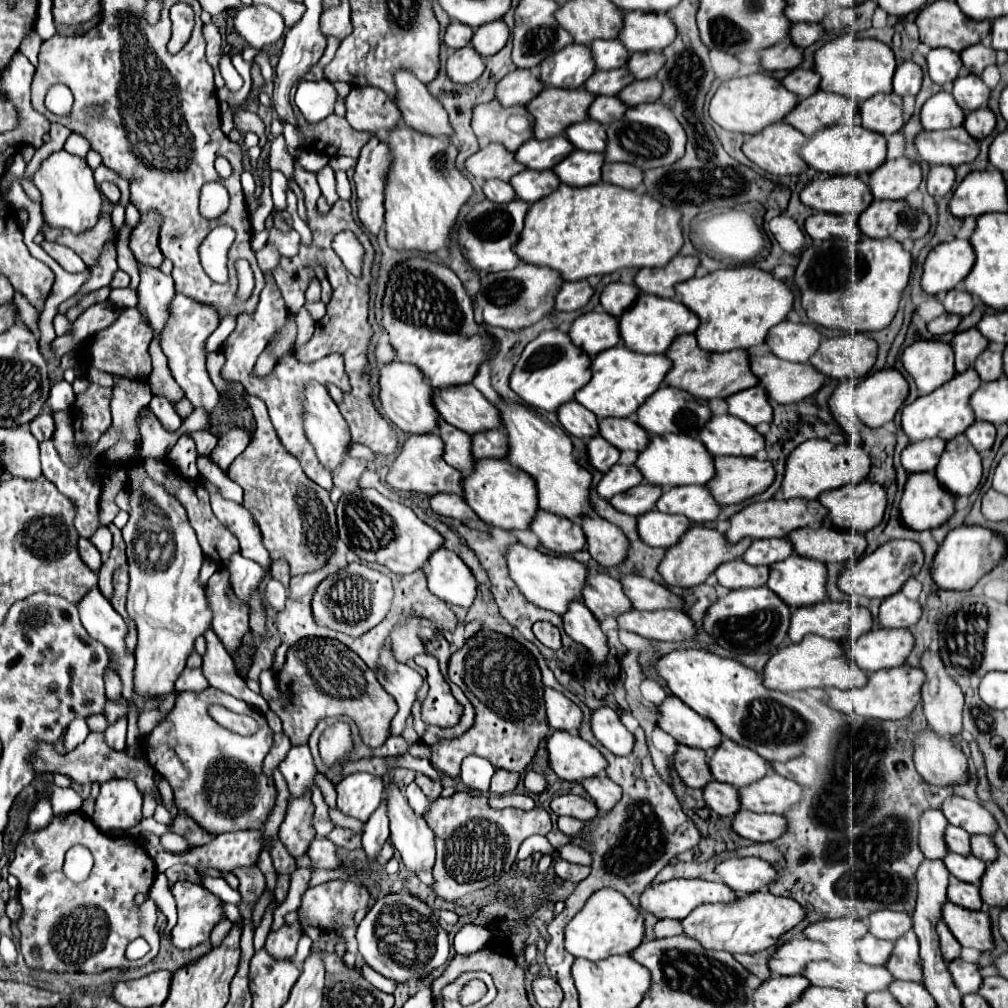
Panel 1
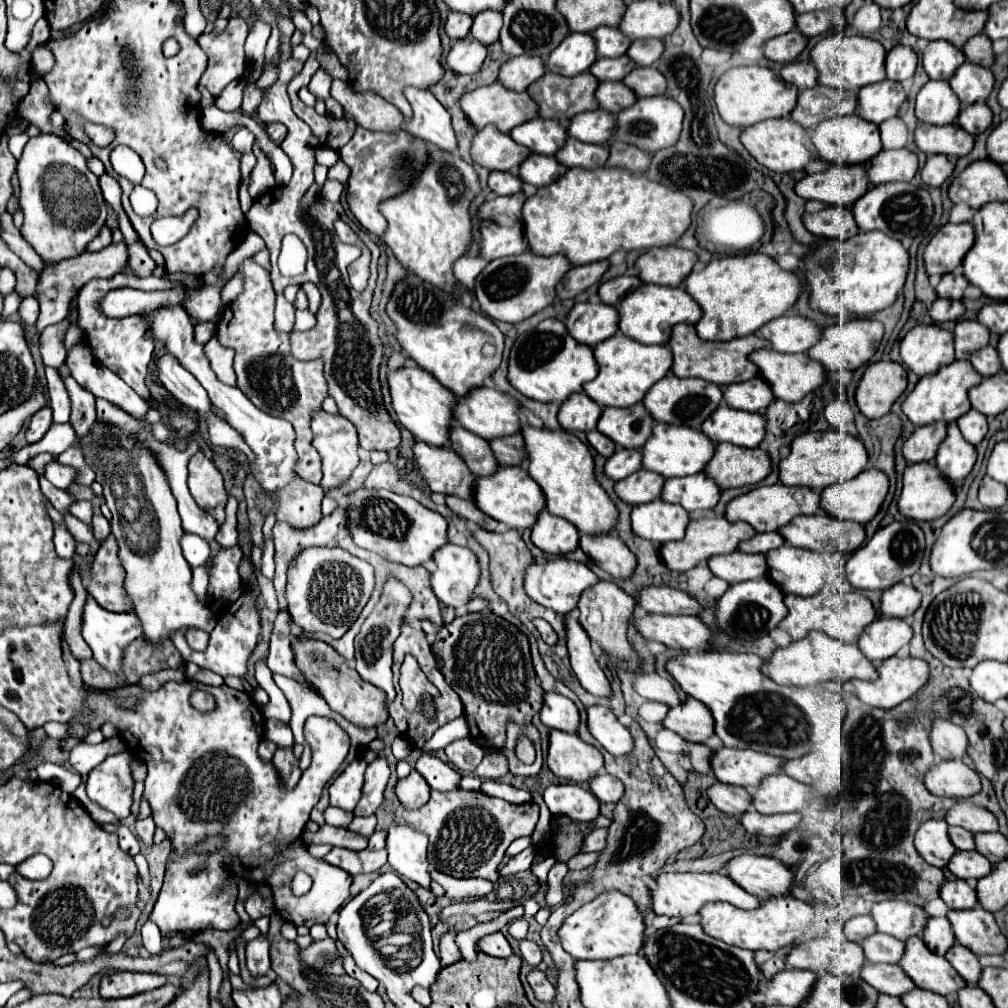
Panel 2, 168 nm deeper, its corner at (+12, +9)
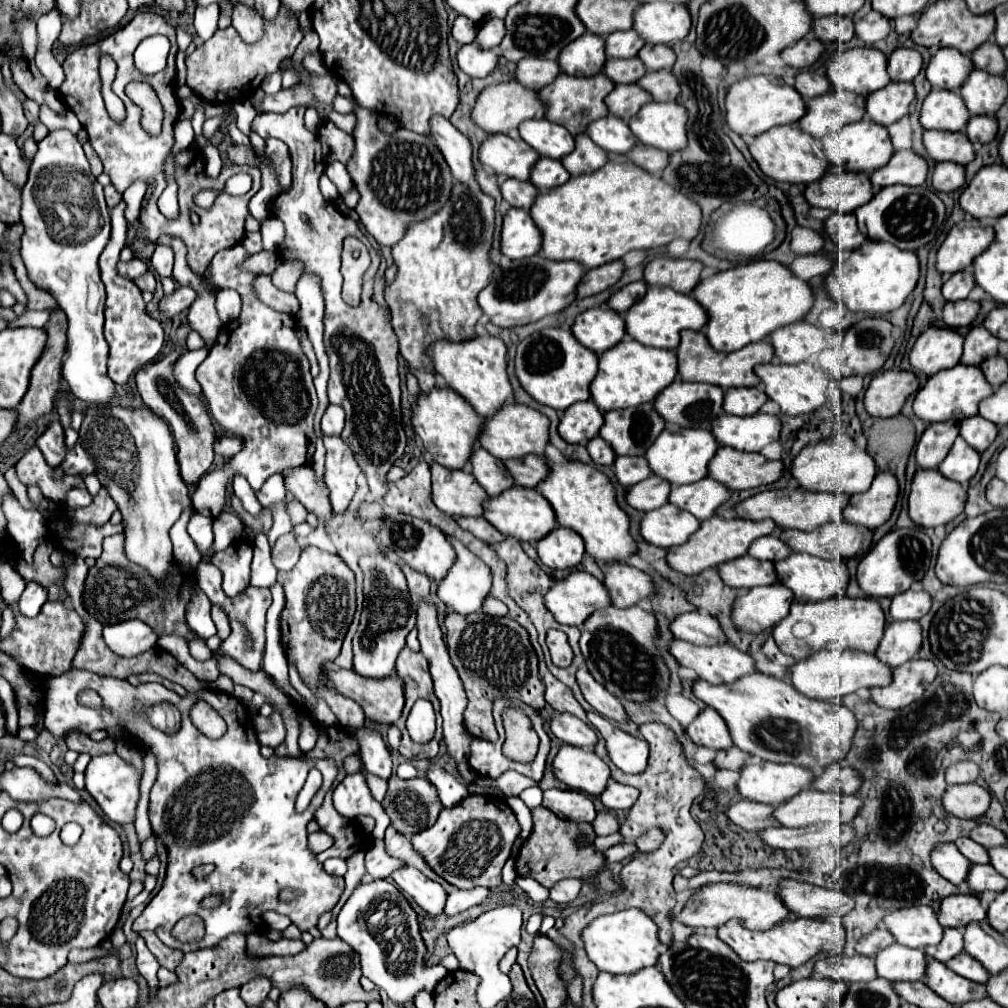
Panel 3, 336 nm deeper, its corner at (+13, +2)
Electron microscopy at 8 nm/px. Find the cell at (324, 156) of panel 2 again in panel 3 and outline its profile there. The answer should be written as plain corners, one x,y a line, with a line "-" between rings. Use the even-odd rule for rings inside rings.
334,162
334,164
328,164
326,166
326,172
324,172
338,188
338,192
346,192
350,186
352,186
352,180
346,172
346,166
342,162

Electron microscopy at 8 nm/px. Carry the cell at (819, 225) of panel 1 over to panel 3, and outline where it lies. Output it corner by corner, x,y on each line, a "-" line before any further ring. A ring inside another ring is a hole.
832,212
830,218
824,222
828,236
842,248
842,250
856,250
866,236
860,234
856,226
856,216
854,214
840,214

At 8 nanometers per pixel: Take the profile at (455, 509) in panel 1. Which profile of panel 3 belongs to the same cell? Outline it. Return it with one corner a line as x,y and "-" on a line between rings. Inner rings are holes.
462,516
462,518
454,518
464,530
468,530
468,532
472,532
476,538
480,538
480,540
484,540
484,542
488,542
488,544
494,544
494,542
500,542
502,538
504,538
504,534
500,534
492,524
488,524
482,516
480,518
466,518
466,516

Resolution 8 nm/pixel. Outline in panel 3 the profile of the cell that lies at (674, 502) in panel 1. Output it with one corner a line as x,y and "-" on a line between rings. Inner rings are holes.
706,476
706,480
698,480
698,484
674,486
670,492
670,504
694,514
698,520
712,518
716,508
728,498
730,490
710,476

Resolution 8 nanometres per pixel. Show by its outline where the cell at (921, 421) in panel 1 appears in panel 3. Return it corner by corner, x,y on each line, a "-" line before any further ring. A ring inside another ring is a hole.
958,364
954,368
940,370
934,376
930,376
928,382
918,390
912,408
914,408
914,414
926,424
944,422
944,420
964,420
978,414
978,402
990,396
992,392
994,388
986,384
986,378
982,376
978,366

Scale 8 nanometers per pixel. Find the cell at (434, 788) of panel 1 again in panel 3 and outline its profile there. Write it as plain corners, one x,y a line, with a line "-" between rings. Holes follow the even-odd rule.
392,776
388,784
382,806
398,832
412,836
436,822
442,804
436,788
426,778
400,780
398,776

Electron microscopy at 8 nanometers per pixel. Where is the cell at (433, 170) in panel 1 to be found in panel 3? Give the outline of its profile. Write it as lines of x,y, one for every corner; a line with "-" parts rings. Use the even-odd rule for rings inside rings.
454,182
450,200
434,216
428,216
422,222
408,224
406,236
392,246
392,256
394,264
398,266
398,274
396,280
386,286
384,296
392,310
392,328
398,336
400,352
410,368
430,370
430,360
424,354
424,348
438,338
458,342
476,336
474,326
482,316
476,298
486,288
494,272
494,266
488,258
492,236
494,236
494,198
484,194
478,188
478,184
476,188
472,188
468,184

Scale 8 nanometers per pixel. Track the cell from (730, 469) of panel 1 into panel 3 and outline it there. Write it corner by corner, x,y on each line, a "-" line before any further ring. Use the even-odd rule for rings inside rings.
722,446
708,464
708,476
724,484
728,490
750,490
776,482
782,476
782,462

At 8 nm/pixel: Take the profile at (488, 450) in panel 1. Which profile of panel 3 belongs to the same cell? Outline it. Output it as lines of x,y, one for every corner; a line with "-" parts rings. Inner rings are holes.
526,454
524,458
512,458
512,460
506,460
504,464
508,472
512,474
514,482
524,488
536,488
536,484
544,480
548,472
544,456
538,456
538,454

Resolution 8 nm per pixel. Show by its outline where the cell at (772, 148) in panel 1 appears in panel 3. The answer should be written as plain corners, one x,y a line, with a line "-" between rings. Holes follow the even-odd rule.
774,126
768,132
756,136
748,148
750,148
750,154
754,156
754,160
758,162
760,170
766,176
780,180
780,182
810,184
810,182
818,180
826,172
826,168
832,165
824,156
822,142
812,138
810,134
802,132
798,126

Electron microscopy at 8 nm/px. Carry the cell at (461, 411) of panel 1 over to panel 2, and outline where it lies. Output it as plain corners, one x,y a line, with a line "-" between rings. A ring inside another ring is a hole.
473,389
465,399
459,399
453,417
457,423
461,423
467,431
491,441
491,439
499,439
499,437
507,437
507,435
515,435
521,433
521,421
519,421
519,401
513,399
511,395
499,391
499,389

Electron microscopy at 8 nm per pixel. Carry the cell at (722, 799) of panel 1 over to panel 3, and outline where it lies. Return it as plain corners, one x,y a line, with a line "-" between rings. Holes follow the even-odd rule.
738,800
732,802
724,814
728,816
728,820
732,820
736,826
748,830
748,832
758,832
762,828
768,826
780,826
774,818
772,818
772,806
768,804
760,804
760,802
750,802
750,800

